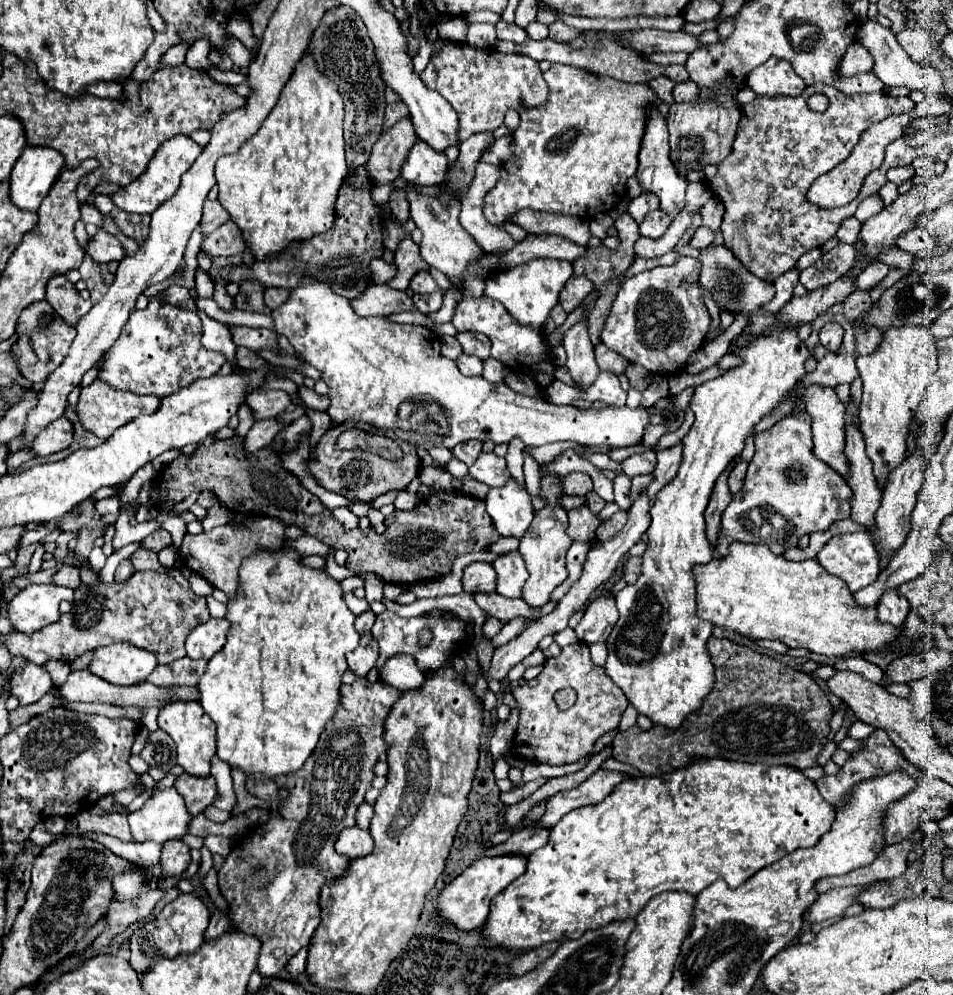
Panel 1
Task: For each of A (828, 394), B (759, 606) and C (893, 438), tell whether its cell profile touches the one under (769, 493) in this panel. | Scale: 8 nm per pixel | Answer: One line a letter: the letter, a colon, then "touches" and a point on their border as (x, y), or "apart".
A: touches (815, 455)
B: touches (750, 543)
C: apart

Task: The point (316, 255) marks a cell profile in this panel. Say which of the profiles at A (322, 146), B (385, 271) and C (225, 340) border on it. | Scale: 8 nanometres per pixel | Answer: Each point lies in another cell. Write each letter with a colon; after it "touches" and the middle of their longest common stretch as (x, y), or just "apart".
A: touches (316, 234)
B: touches (369, 267)
C: apart

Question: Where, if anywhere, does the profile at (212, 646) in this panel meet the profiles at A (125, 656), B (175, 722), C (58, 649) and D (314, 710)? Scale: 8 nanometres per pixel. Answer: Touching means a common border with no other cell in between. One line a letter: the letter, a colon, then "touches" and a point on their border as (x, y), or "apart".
A: apart
B: apart
C: touches (190, 632)
D: touches (225, 641)

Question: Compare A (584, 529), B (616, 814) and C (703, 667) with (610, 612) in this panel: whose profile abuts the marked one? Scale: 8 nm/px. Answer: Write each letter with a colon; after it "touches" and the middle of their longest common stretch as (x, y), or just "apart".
A: apart
B: apart
C: touches (617, 619)

